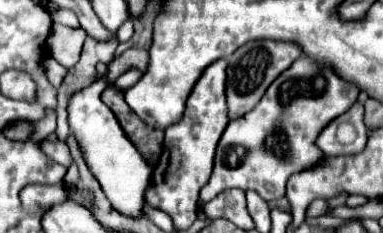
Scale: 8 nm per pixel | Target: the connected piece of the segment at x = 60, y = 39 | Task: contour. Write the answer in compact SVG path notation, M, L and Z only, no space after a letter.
M53 25L53 31L47 39L47 51L61 65L73 67L79 61L79 53L81 53L85 37L87 35L81 29L71 29L65 25Z

